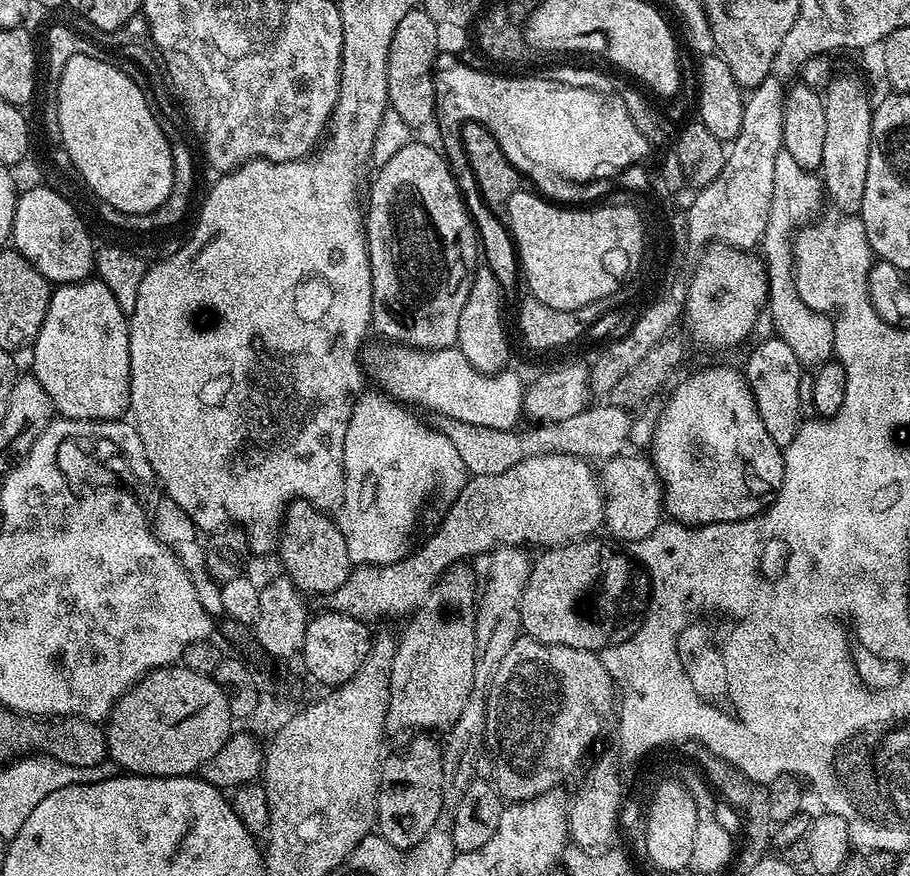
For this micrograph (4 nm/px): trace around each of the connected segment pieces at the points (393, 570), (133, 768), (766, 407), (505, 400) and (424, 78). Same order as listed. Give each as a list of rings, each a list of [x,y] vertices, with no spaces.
[[[546,454],[544,457],[526,458],[525,461],[518,462],[514,467],[506,470],[504,473],[494,474],[493,476],[475,476],[473,475],[467,482],[466,486],[462,486],[462,490],[457,496],[451,497],[448,513],[444,516],[444,521],[440,524],[440,529],[425,542],[424,545],[417,547],[408,553],[398,562],[393,564],[361,564],[353,567],[348,577],[336,590],[327,593],[326,600],[329,600],[331,611],[340,612],[343,616],[349,616],[355,620],[365,622],[373,622],[372,620],[392,620],[395,616],[411,617],[412,613],[420,608],[426,602],[426,598],[432,593],[432,588],[436,584],[440,576],[451,564],[459,564],[467,561],[469,558],[479,557],[481,554],[492,551],[497,546],[529,546],[528,544],[544,544],[540,546],[559,546],[561,544],[570,544],[577,540],[582,540],[593,535],[592,532],[597,527],[601,527],[604,514],[604,500],[598,485],[598,476],[595,471],[588,469],[590,466],[587,459],[580,459],[576,456],[563,456],[562,454]]]
[[[183,666],[155,668],[137,680],[117,700],[108,713],[104,740],[108,744],[107,759],[117,769],[137,776],[190,776],[199,770],[206,758],[214,758],[233,735],[234,718],[228,709],[226,694],[211,676],[203,676]]]
[[[779,338],[764,340],[748,356],[748,365],[742,368],[747,379],[756,409],[766,426],[766,434],[774,438],[780,449],[785,449],[794,438],[794,434],[802,423],[802,413],[798,402],[798,386],[802,375],[802,367],[790,346]]]
[[[399,342],[369,343],[362,352],[362,368],[372,375],[372,380],[383,395],[405,405],[417,409],[429,408],[436,416],[449,416],[461,419],[462,422],[474,423],[475,426],[488,426],[504,429],[515,429],[516,419],[521,419],[524,405],[525,385],[511,370],[503,370],[493,375],[480,373],[466,360],[458,347],[451,348],[409,348]]]
[[[423,7],[411,8],[398,22],[398,30],[394,30],[394,38],[390,42],[388,55],[388,103],[394,116],[417,130],[423,124],[431,125],[436,115],[434,69],[437,67],[437,55],[440,47],[441,29]]]

